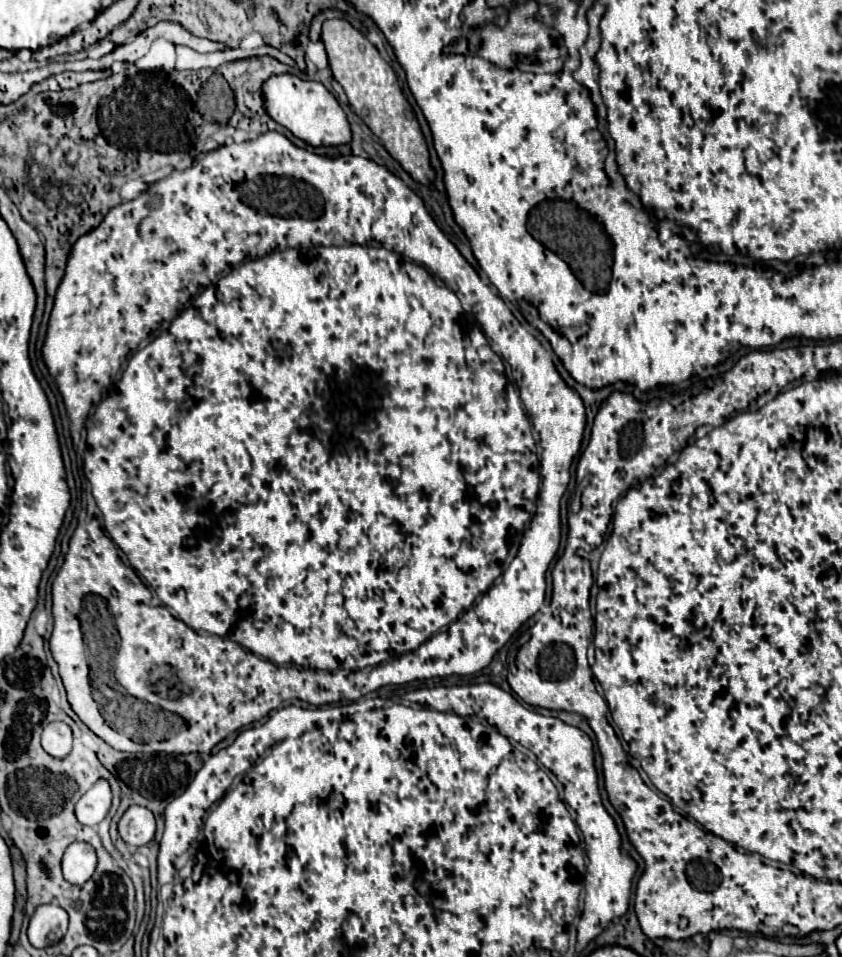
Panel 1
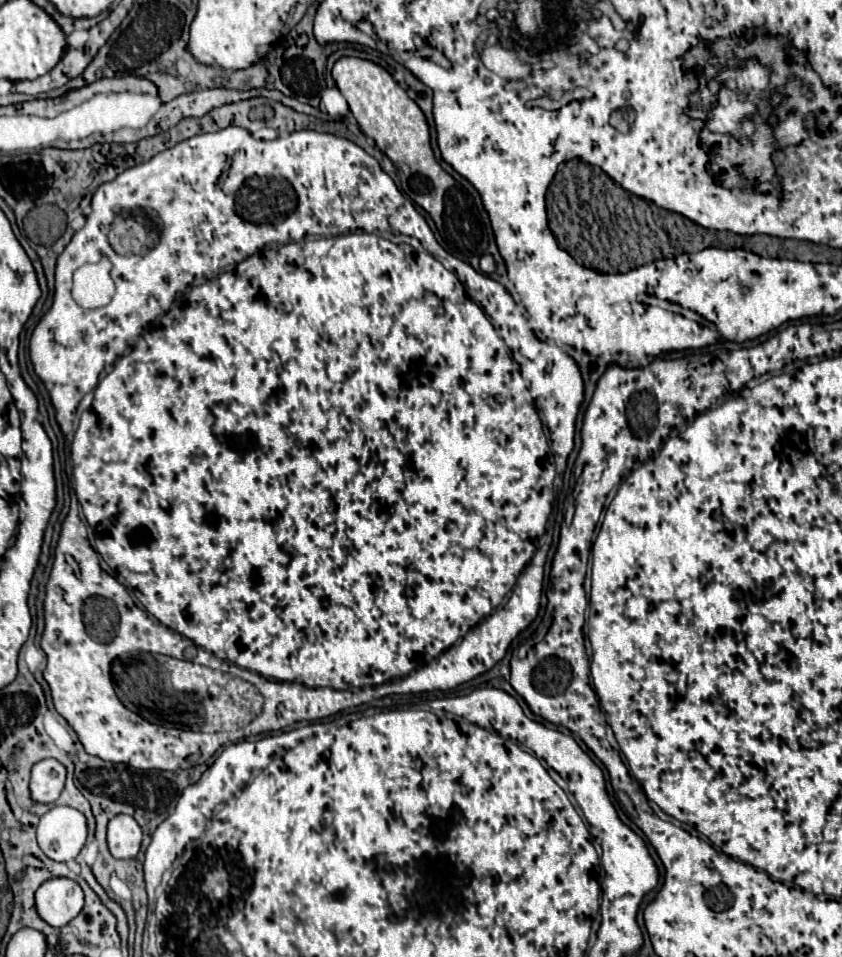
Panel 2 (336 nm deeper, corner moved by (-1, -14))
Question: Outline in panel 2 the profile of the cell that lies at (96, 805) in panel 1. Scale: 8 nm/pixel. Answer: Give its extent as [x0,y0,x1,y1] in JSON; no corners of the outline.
[38,807,86,861]

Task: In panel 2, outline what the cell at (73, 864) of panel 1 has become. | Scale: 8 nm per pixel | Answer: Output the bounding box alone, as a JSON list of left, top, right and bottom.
[36,879,84,927]

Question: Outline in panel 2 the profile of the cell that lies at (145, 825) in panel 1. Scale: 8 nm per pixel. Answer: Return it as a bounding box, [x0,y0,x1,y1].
[106,815,142,859]

